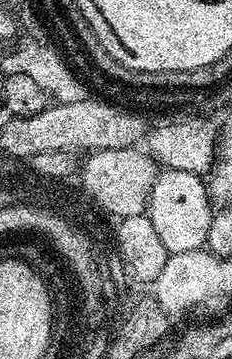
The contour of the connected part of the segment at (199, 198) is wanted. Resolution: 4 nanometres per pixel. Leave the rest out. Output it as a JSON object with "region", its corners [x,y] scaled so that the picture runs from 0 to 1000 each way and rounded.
{"region":[[[746,474],[690,476],[651,521],[642,565],[655,571],[651,616],[659,641],[694,660],[694,685],[711,696],[754,705],[797,696],[849,696],[892,677],[901,630],[918,599],[909,546],[875,515],[879,493],[853,479]]]}

